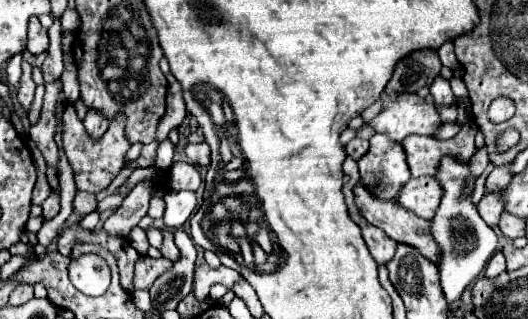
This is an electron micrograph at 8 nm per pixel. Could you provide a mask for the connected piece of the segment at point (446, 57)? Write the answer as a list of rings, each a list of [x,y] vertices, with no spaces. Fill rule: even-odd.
[[[445,42],[439,50],[437,50],[439,58],[441,58],[441,64],[451,68],[451,70],[457,70],[459,68],[459,62],[455,58],[455,52],[453,52],[453,42]]]

